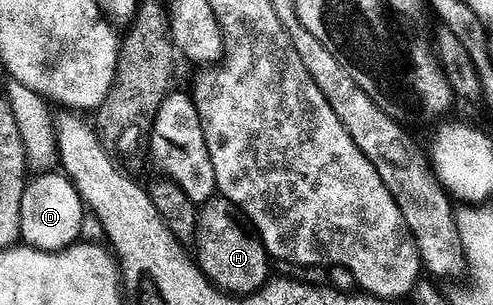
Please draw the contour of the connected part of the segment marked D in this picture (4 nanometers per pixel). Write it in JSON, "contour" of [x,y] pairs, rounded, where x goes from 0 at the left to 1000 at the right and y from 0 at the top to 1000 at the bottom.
{"contour":[[[128,570],[89,574],[83,587],[69,587],[51,610],[45,646],[41,780],[59,813],[87,830],[136,823],[160,787],[154,780],[170,744],[170,656],[154,630],[152,603]]]}

